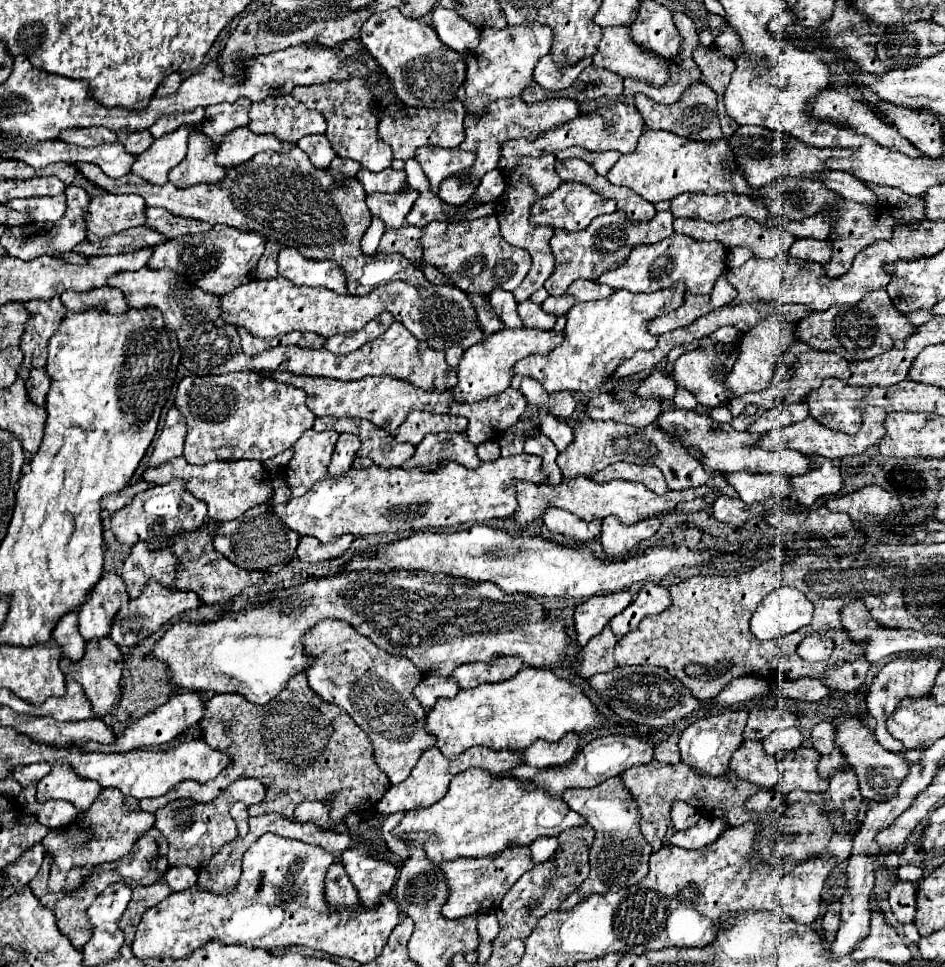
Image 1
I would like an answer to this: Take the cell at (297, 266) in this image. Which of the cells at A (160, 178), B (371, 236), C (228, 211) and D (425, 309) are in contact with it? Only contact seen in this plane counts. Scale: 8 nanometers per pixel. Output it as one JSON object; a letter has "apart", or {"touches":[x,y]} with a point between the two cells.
{"A":"apart","B":"apart","C":{"touches":[321,260]},"D":{"touches":[312,286]}}

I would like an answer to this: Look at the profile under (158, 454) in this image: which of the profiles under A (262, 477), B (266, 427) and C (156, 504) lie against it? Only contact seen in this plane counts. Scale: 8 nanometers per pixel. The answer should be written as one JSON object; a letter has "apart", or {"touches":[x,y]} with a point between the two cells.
{"A":{"touches":[164,463]},"B":{"touches":[185,425]},"C":"apart"}

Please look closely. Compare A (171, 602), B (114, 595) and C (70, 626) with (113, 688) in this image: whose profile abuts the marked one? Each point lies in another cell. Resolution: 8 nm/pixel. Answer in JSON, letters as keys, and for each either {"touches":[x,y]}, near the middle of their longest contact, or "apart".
{"A":{"touches":[115,643]},"B":{"touches":[98,639]},"C":{"touches":[77,660]}}

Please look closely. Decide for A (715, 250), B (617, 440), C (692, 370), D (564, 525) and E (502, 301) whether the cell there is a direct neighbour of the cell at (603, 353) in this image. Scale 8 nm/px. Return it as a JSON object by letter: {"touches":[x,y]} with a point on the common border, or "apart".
{"A":{"touches":[653,291]},"B":"apart","C":"apart","D":"apart","E":"apart"}

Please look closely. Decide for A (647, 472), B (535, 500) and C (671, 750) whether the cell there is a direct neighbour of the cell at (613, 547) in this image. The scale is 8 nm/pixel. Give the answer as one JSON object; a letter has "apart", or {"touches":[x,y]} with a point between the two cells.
{"A":"apart","B":{"touches":[624,523]},"C":"apart"}

